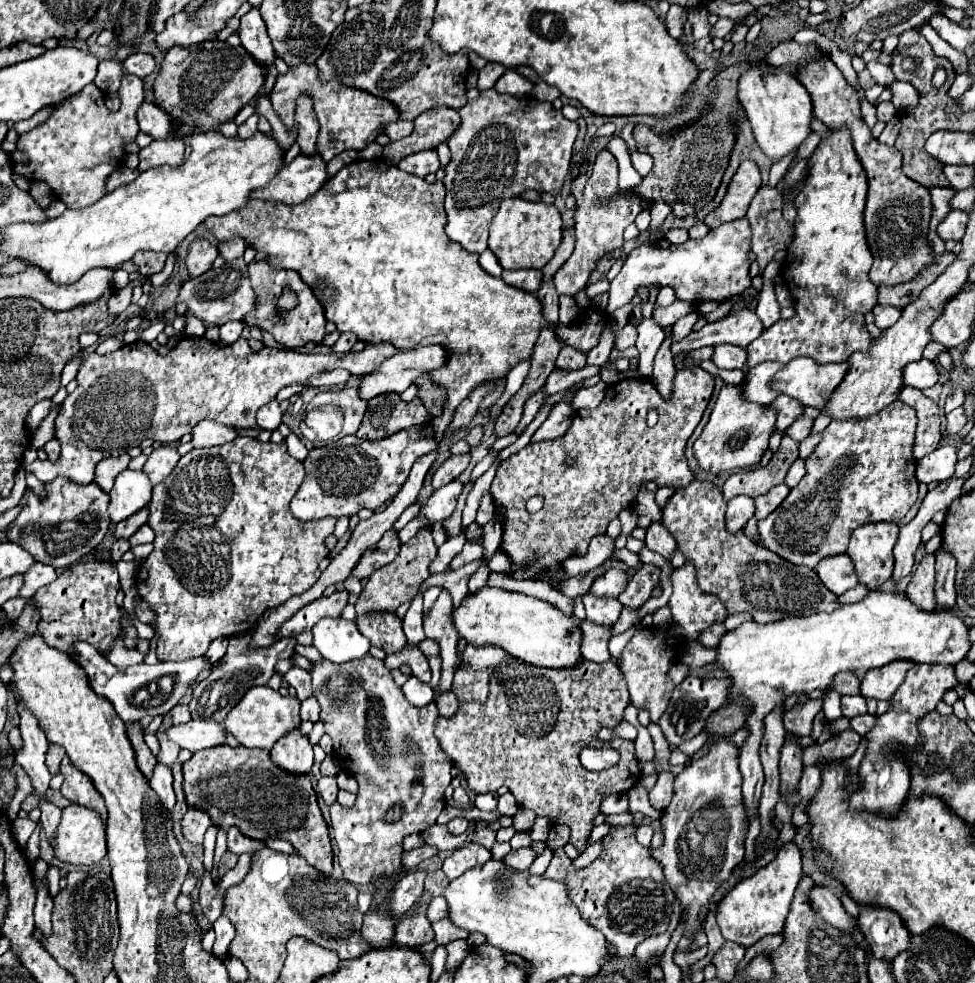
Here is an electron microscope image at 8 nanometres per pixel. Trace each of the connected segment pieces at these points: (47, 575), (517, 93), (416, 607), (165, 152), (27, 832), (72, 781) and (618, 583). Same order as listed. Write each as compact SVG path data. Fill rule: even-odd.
M35 562L27 572L25 572L25 582L23 582L23 588L19 590L19 596L23 598L31 598L35 594L35 588L41 588L45 584L51 584L55 580L55 568L47 566L47 564L39 564Z
M507 70L493 86L499 94L511 94L515 98L527 98L531 94L531 88L533 84L523 78L521 74L517 74L515 70Z
M419 592L411 600L411 606L403 618L403 630L409 644L417 644L419 640L425 638L421 624L423 624L423 592Z
M181 138L171 140L153 140L147 148L139 150L139 166L137 170L149 170L155 166L179 166L185 160L185 142Z
M15 818L11 824L11 836L19 846L25 846L33 830L35 830L35 822L31 822L29 818Z
M65 756L63 762L61 762L61 770L59 770L65 780L63 780L63 786L61 786L61 794L79 804L79 806L85 806L85 808L97 808L99 814L101 814L101 820L107 820L107 810L105 810L105 800L103 796L95 790L93 782L89 780L89 776L85 776L81 770L77 770L71 760Z
M613 568L613 570L607 570L603 576L595 578L589 592L601 598L619 598L625 586L627 586L627 572Z

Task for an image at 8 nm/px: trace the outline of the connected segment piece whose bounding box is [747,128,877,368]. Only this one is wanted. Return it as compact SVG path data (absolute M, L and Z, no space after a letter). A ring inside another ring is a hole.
M847 128L833 132L823 144L817 146L815 154L809 158L809 180L807 188L795 200L797 218L793 222L795 236L787 248L787 258L781 264L781 278L793 296L795 316L791 320L779 320L765 328L763 334L747 346L747 366L753 368L765 361L788 363L798 356L809 356L817 364L845 362L853 352L865 352L873 344L873 336L865 328L865 314L877 304L877 286L867 280L871 268L871 252L865 240L863 228L863 208L867 196L867 178L859 158L855 156L851 136Z

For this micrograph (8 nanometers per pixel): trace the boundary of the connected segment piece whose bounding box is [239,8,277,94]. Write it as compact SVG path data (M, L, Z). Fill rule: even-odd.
M251 8L243 18L241 18L241 26L239 26L239 38L241 44L245 46L247 52L251 52L251 56L255 56L255 60L259 64L265 64L269 68L267 78L265 78L265 86L263 92L269 94L269 90L275 84L277 78L277 70L273 66L275 60L275 50L271 46L271 38L267 36L263 18L259 14L259 8Z

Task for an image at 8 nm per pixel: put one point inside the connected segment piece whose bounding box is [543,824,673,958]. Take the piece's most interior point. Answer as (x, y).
(624, 893)

